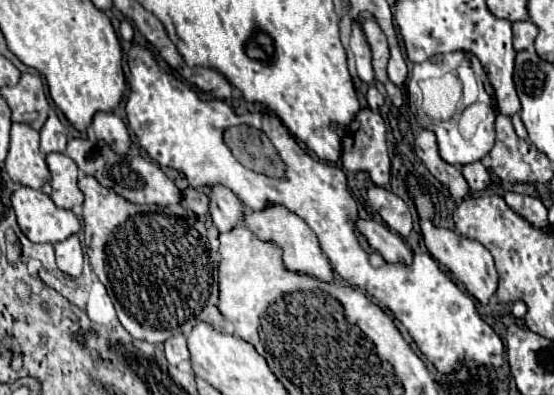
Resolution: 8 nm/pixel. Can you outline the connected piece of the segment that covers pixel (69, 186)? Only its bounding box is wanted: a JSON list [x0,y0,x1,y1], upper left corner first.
[46,153,84,209]

